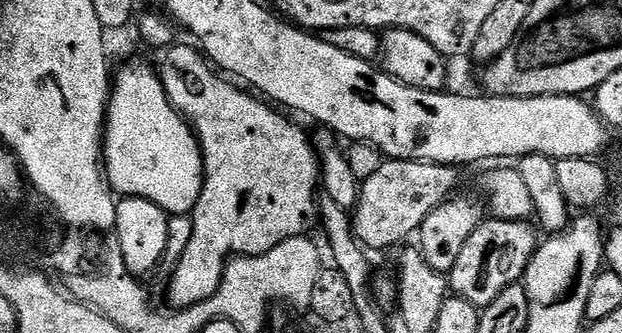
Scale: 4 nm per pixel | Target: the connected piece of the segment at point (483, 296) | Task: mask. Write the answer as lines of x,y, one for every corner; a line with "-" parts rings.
492,217
485,220
465,240
465,248
461,248
461,256
457,256
457,264
453,264
449,275
449,290
454,297
463,298
477,307
488,306
505,292
505,288
516,285
535,254
537,237
536,227
530,221
514,222

